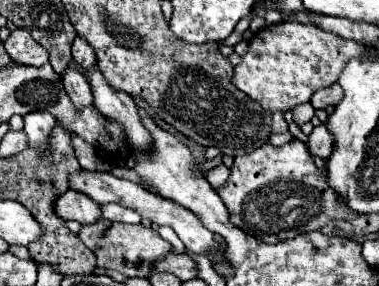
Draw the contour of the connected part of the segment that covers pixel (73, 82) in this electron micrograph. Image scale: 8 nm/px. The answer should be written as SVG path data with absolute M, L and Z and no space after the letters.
M69 66L63 72L63 84L65 84L65 90L73 98L73 102L75 102L77 108L87 106L87 104L93 102L91 88L89 88L89 82L87 82L85 74L81 70L77 70L75 66Z

